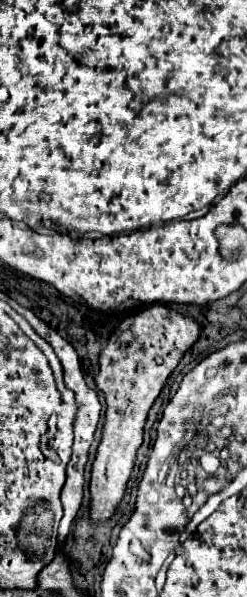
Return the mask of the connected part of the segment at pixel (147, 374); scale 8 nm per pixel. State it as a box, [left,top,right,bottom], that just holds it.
[89,305,199,523]

